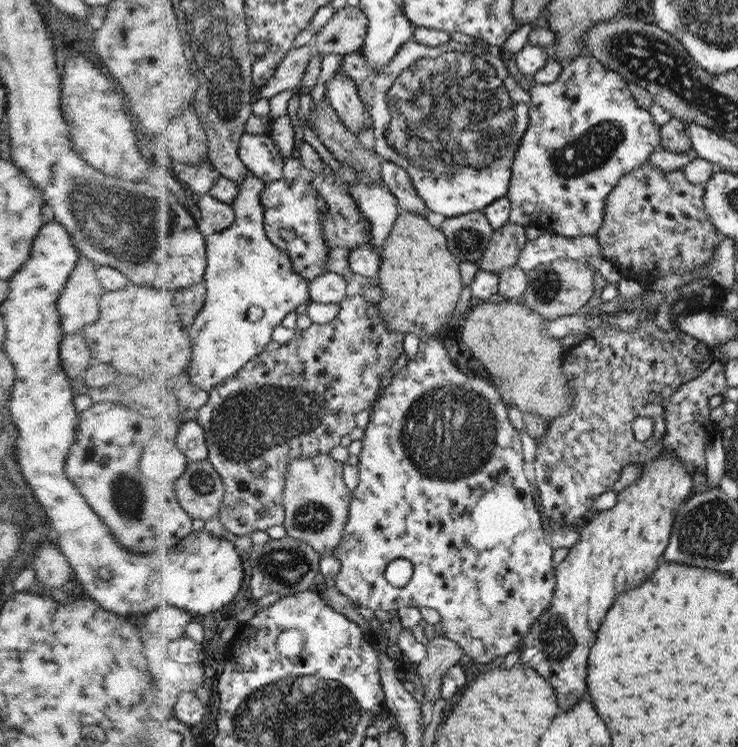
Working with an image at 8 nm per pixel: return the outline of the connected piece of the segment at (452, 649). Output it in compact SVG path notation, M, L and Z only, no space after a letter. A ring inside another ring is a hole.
M435 636L426 645L426 658L417 663L416 672L426 694L425 700L436 701L441 698L441 679L445 672L466 653L463 648L448 637Z

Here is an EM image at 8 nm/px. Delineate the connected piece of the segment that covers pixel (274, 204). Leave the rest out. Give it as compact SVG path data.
M300 175L294 180L284 178L267 183L262 200L267 207L266 230L270 240L292 255L295 270L309 283L328 273L327 264L333 248L327 239L323 220L329 214L329 202L321 195L314 181Z

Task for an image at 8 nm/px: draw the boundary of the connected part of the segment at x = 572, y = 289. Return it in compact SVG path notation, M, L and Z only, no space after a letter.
M560 258L548 263L538 263L532 270L527 271L529 284L522 295L525 306L541 314L548 321L581 314L580 308L595 296L594 274L584 260Z

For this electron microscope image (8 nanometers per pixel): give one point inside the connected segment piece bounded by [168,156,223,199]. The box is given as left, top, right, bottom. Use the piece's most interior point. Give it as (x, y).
(198, 180)

